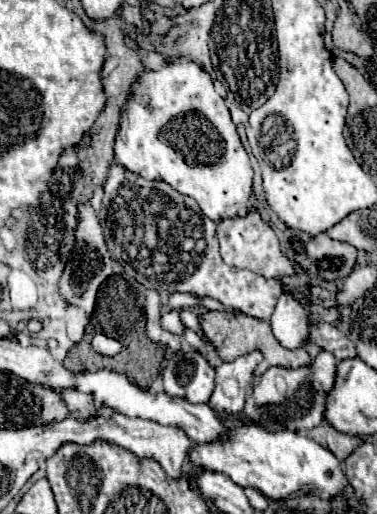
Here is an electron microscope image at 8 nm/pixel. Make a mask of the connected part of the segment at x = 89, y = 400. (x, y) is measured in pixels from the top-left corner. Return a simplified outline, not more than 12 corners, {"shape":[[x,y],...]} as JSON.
{"shape":[[78,388],[56,390],[80,422],[98,418],[92,394]]}

